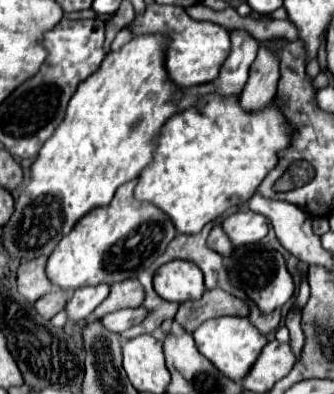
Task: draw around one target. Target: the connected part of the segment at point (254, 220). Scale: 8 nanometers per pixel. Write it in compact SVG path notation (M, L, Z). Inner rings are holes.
M237 211L223 221L223 229L233 241L233 245L247 245L261 241L269 231L269 223L259 213Z

